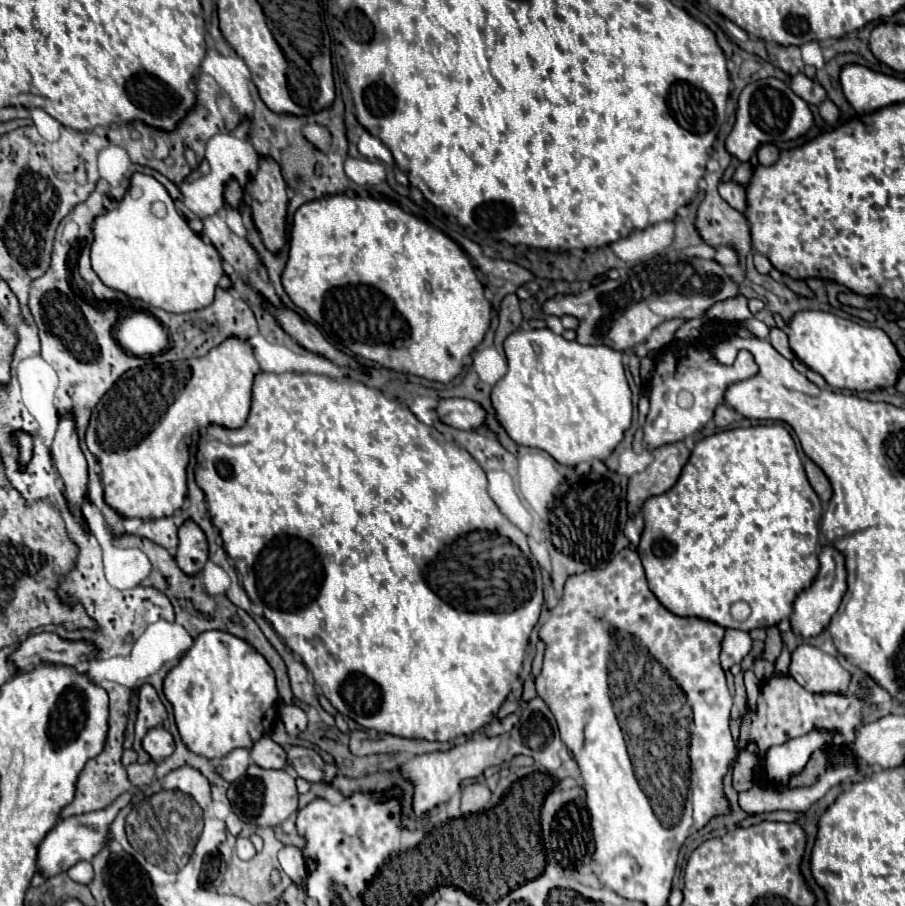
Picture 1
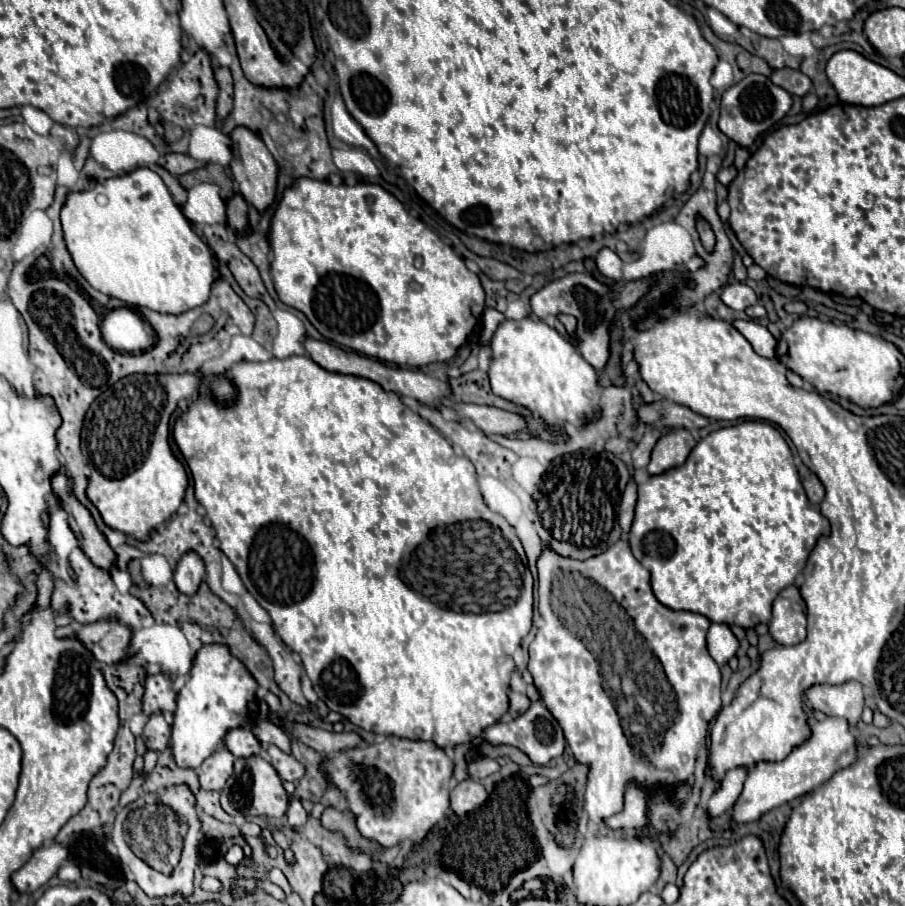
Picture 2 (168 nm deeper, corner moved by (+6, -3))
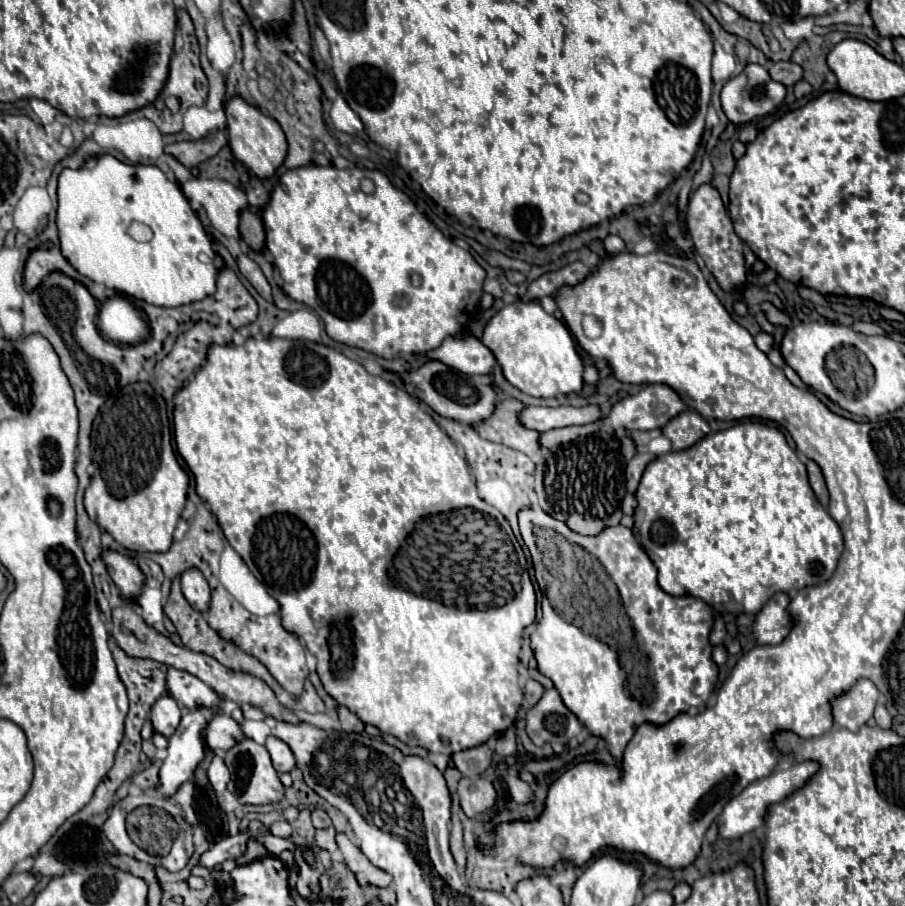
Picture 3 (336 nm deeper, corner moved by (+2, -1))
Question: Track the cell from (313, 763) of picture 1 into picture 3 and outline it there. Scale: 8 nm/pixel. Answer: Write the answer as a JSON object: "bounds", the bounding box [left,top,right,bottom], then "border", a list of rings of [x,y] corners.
{"bounds":[265,736,295,772],"border":[[[269,736],[265,746],[271,754],[271,760],[273,760],[273,766],[277,772],[291,772],[295,768],[295,758],[291,754],[291,748],[283,740]]]}

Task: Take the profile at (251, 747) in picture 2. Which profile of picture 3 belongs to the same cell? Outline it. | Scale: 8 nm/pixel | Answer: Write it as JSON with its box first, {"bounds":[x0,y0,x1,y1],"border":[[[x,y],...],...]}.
{"bounds":[205,712,243,752],"border":[[[223,712],[215,714],[205,726],[205,744],[211,750],[227,752],[231,746],[235,746],[235,742],[239,742],[239,738],[243,738],[241,726]]]}

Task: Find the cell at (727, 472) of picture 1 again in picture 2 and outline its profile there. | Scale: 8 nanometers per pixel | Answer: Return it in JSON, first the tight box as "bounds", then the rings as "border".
{"bounds":[629,420,829,628],"border":[[[745,420],[739,426],[721,428],[717,432],[711,432],[707,438],[699,440],[699,444],[691,450],[687,462],[681,468],[673,468],[661,476],[647,478],[645,484],[639,486],[639,498],[635,506],[635,520],[629,532],[629,546],[633,556],[649,570],[651,574],[651,588],[655,598],[671,608],[671,610],[687,610],[707,616],[711,622],[727,624],[727,626],[739,626],[739,628],[755,628],[757,624],[765,624],[771,620],[771,604],[777,598],[777,594],[791,586],[797,578],[797,574],[805,568],[807,556],[811,548],[815,546],[817,538],[829,532],[827,518],[821,516],[821,512],[811,506],[811,502],[805,496],[805,490],[801,486],[797,468],[793,464],[793,454],[785,442],[785,438],[779,434],[779,430],[771,423],[761,420]]]}

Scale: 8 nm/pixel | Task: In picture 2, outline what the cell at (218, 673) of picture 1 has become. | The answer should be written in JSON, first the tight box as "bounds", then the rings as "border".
{"bounds":[171,644,259,768],"border":[[[205,644],[193,658],[189,680],[177,694],[171,734],[173,758],[183,768],[197,768],[209,754],[225,748],[225,734],[233,728],[251,728],[257,720],[249,704],[257,698],[259,684],[227,644]]]}

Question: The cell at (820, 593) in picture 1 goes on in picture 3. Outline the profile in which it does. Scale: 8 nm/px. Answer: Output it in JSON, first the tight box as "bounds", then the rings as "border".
{"bounds":[753,592,793,644],"border":[[[779,592],[775,594],[755,616],[753,636],[757,644],[779,644],[793,624],[791,614],[787,612],[789,596]]]}

